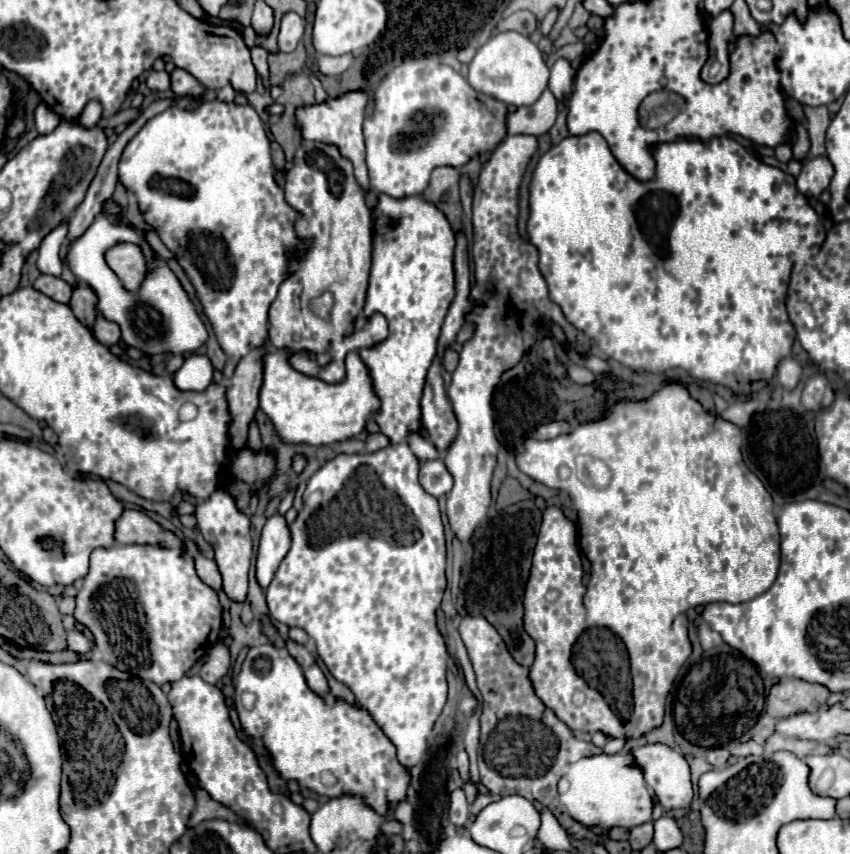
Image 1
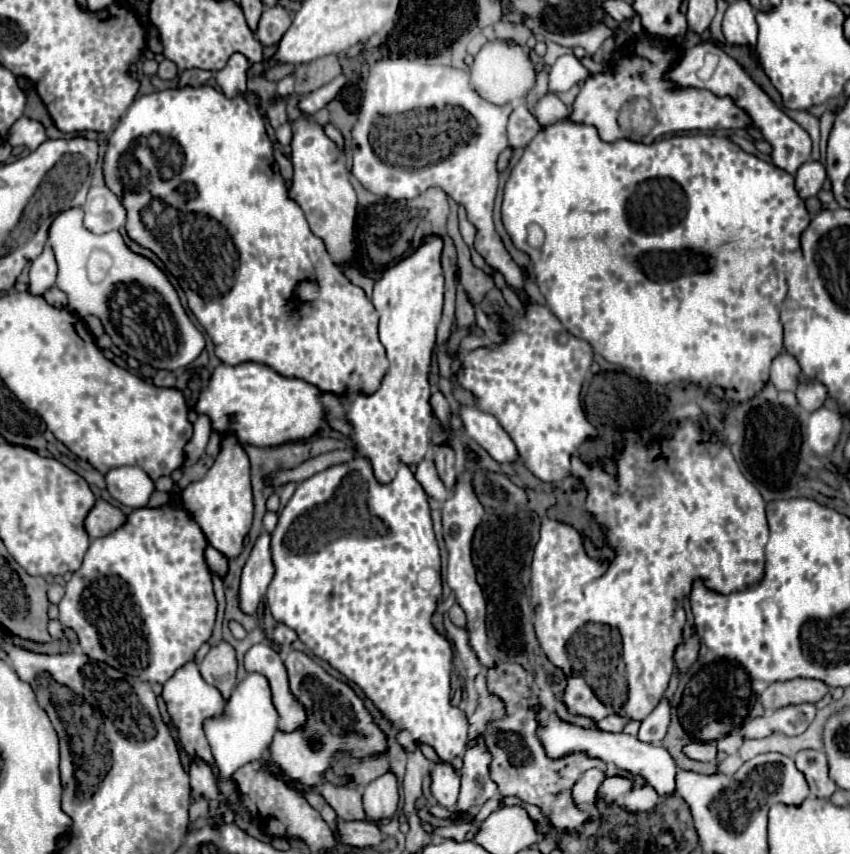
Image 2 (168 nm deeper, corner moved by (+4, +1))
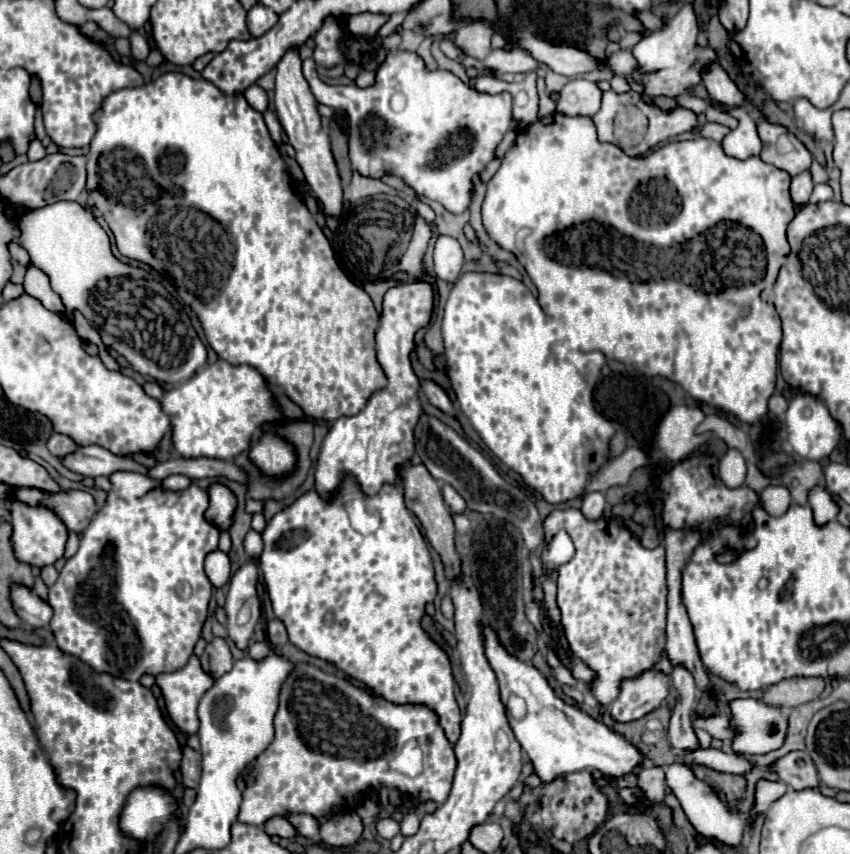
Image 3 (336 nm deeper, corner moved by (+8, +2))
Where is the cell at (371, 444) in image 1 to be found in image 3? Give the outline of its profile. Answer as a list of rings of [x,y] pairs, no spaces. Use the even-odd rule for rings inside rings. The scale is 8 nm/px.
[[[172,456],[166,462],[160,462],[158,466],[150,468],[148,476],[152,476],[156,482],[162,482],[164,478],[172,474],[184,474],[188,478],[218,478],[226,476],[236,482],[248,482],[246,472],[224,460],[214,460],[214,458],[182,458],[182,456]]]

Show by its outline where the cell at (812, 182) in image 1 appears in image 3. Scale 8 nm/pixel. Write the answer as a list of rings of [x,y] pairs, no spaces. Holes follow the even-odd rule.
[[[808,170],[792,178],[790,196],[792,196],[792,200],[794,200],[796,206],[798,204],[806,204],[808,198],[810,198],[810,194],[812,194],[812,190],[814,190],[814,182],[812,182],[812,174]]]

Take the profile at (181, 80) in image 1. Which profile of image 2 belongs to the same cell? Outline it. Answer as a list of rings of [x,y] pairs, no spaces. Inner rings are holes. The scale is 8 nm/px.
[[[164,59],[158,65],[158,77],[160,79],[172,79],[172,77],[176,77],[176,73],[178,73],[178,67],[172,61],[168,61],[168,59]]]

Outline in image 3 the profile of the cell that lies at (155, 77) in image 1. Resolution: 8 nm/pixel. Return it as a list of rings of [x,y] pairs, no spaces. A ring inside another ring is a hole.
[[[132,32],[130,44],[132,44],[132,56],[134,56],[136,60],[146,60],[146,58],[148,58],[150,48],[148,48],[148,42],[146,42],[146,38],[144,38],[142,34]]]

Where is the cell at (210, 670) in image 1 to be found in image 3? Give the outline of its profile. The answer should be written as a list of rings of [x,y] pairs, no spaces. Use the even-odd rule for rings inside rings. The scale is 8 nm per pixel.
[[[214,638],[206,646],[204,654],[200,656],[202,670],[206,674],[210,674],[214,680],[218,680],[226,672],[230,672],[232,670],[232,662],[234,662],[232,660],[232,652],[230,652],[230,648],[228,648],[228,644],[226,644],[224,638]]]

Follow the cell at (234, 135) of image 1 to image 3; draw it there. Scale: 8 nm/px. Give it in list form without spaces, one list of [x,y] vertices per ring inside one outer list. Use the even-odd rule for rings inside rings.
[[[168,72],[150,84],[144,84],[140,88],[120,90],[108,96],[98,112],[96,122],[98,122],[98,130],[90,142],[90,152],[88,152],[86,188],[94,206],[102,212],[104,220],[108,222],[120,254],[152,266],[156,272],[160,272],[176,286],[176,292],[182,298],[182,302],[188,304],[192,312],[198,316],[206,340],[212,346],[212,350],[218,354],[218,358],[230,364],[254,366],[258,372],[264,374],[270,386],[282,386],[286,396],[294,400],[308,418],[334,422],[340,416],[354,416],[356,412],[360,412],[366,406],[368,398],[386,382],[384,370],[376,360],[376,348],[374,348],[378,312],[370,296],[354,282],[350,282],[348,276],[340,270],[332,246],[324,236],[322,228],[318,226],[306,204],[298,200],[296,194],[292,192],[286,164],[268,134],[262,114],[252,110],[242,94],[228,96],[204,78],[194,80],[180,72]]]

